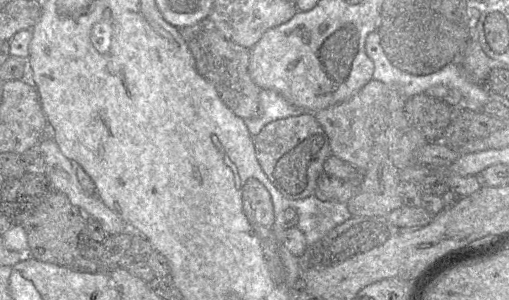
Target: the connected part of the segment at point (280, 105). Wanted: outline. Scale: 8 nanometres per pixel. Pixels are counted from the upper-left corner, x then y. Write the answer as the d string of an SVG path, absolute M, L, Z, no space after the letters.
M261 90L259 95L260 114L256 118L243 119L250 134L255 137L268 123L298 116L306 111L287 101L281 94L274 90Z

